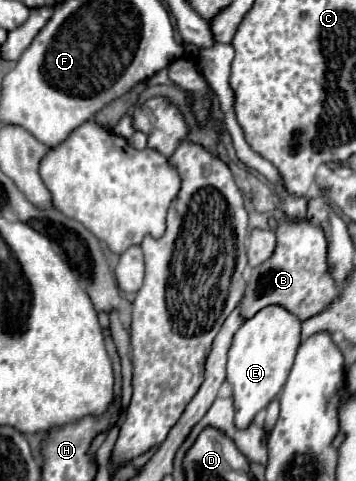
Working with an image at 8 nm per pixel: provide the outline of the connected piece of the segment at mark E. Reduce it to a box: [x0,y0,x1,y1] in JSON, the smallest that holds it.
[228,307,300,429]

